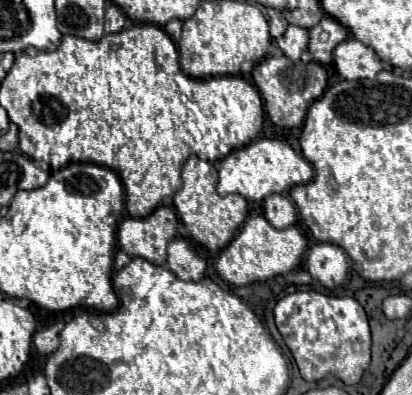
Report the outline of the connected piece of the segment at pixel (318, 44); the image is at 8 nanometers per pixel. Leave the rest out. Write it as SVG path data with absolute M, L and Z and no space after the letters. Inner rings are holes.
M325 16L317 26L309 30L309 52L319 64L331 64L333 50L337 44L347 40L349 32L343 24L339 24L335 18Z

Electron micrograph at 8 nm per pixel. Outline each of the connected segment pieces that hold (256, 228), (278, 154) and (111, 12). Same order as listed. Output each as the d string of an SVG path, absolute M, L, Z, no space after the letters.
M255 216L243 224L233 242L221 252L217 260L217 272L225 282L233 286L247 286L253 284L255 280L281 276L299 264L305 246L307 246L305 236L295 226L289 226L287 230L277 230L263 216Z
M263 138L231 152L227 158L221 160L217 192L221 196L241 194L251 202L261 202L269 194L289 192L293 186L305 184L311 178L313 178L313 166L301 153L297 153L283 140Z
M109 4L107 10L105 10L105 32L121 32L125 28L125 22L127 22L127 16L125 12L115 6L115 4Z

